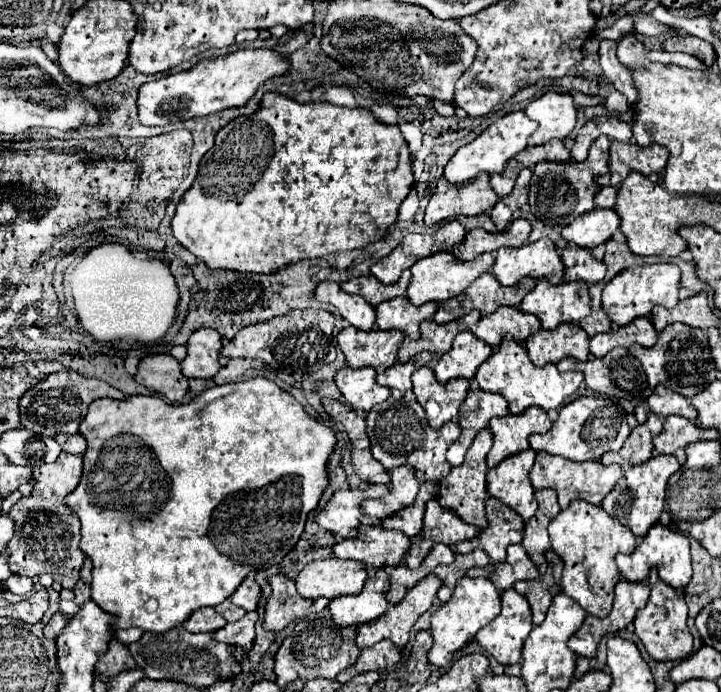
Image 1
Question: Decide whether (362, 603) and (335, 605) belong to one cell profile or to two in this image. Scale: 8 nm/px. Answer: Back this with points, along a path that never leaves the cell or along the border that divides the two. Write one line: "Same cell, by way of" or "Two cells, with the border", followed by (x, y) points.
Same cell, by way of (349, 603)

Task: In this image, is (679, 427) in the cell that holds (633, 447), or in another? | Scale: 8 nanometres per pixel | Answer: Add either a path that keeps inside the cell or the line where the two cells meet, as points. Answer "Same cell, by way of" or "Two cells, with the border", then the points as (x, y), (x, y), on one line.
Two cells, with the border (655, 454), (653, 439), (662, 431), (663, 419)

